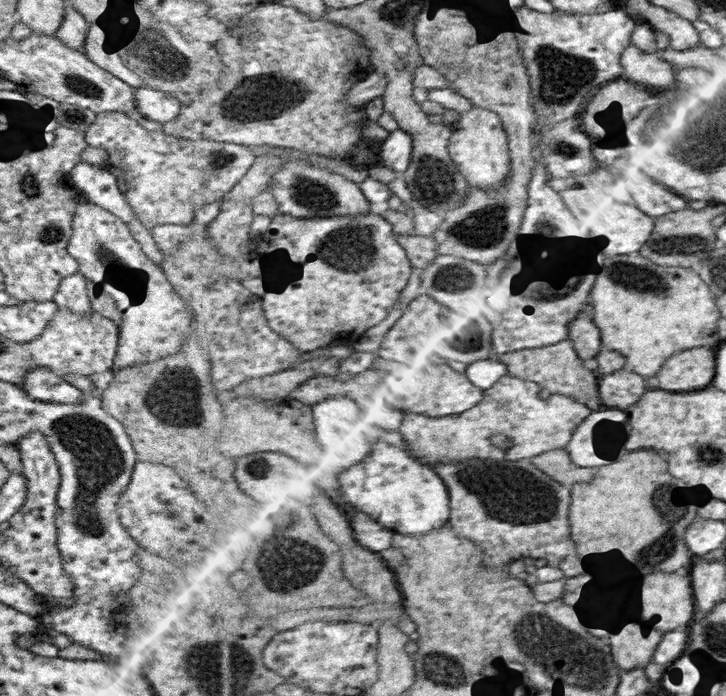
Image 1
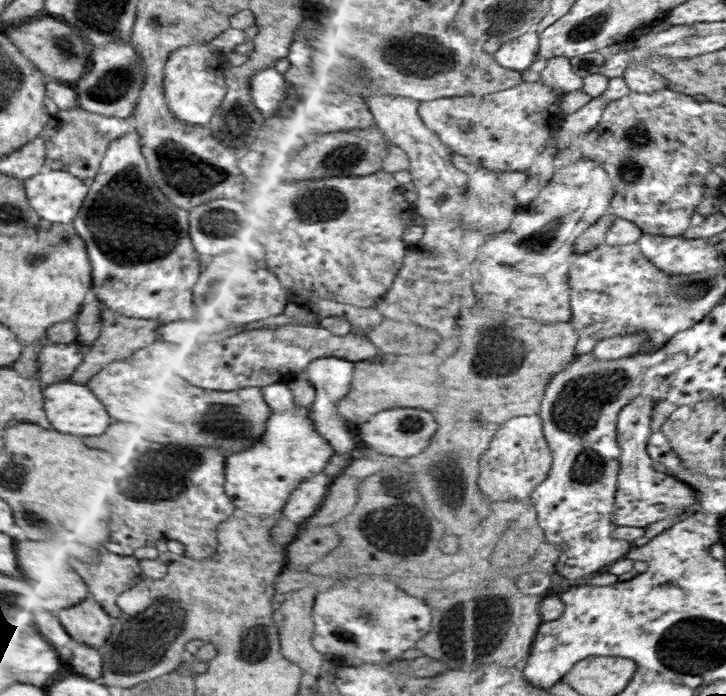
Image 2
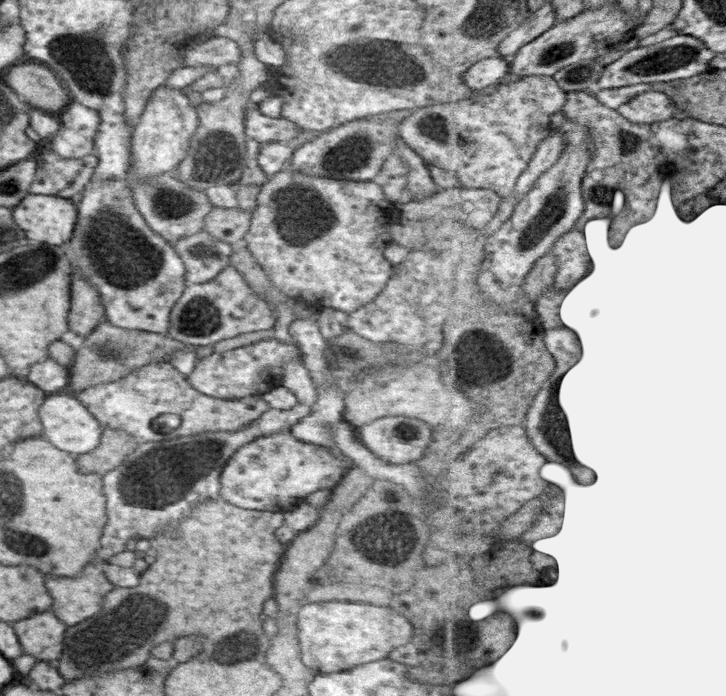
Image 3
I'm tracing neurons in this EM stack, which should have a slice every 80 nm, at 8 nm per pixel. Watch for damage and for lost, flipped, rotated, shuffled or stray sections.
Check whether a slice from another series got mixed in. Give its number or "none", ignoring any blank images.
none

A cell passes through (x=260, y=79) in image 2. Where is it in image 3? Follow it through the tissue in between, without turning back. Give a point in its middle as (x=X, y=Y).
(x=258, y=128)

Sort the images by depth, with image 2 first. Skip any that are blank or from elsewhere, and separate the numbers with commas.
2, 1, 3

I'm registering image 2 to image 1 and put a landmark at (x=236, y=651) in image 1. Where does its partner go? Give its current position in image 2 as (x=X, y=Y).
(x=458, y=610)

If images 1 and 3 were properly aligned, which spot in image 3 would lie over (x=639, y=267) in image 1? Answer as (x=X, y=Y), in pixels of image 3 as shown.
(x=24, y=253)

